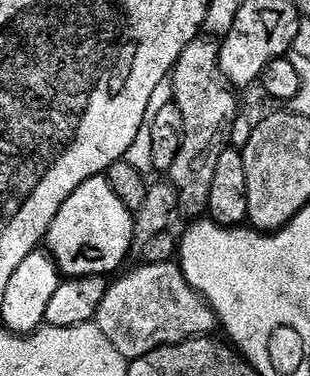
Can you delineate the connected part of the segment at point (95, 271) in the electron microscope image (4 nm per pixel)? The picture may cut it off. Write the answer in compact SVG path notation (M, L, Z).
M108 176L92 177L69 196L59 215L55 215L49 228L47 252L66 278L116 274L129 249L134 248L133 218L119 195L111 191Z

